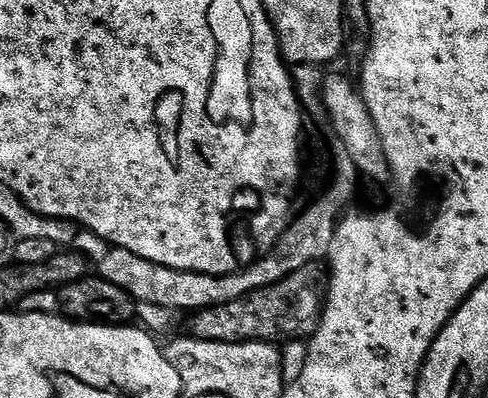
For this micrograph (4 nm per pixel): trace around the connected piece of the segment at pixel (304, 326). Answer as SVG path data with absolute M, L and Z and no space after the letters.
M311 262L290 272L278 284L258 288L230 304L218 304L191 315L187 333L207 342L270 342L283 344L311 339L324 312L329 271L320 262Z

